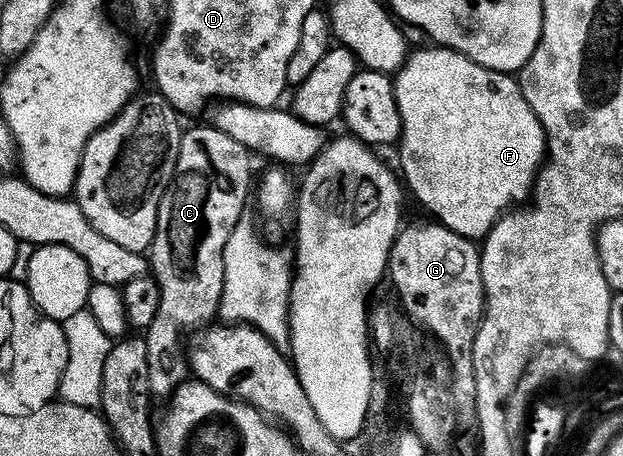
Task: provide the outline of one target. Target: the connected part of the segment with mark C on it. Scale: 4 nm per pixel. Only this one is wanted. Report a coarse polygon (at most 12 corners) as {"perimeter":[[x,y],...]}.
{"perimeter":[[180,138],[158,203],[143,330],[148,392],[190,373],[180,329],[217,320],[226,239],[253,188],[249,149]]}

